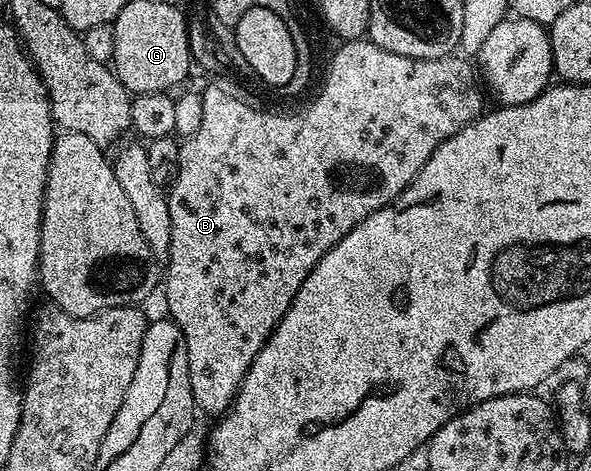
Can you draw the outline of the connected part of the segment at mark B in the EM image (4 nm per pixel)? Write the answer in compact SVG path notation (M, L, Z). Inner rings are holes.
M349 39L341 43L341 46L337 49L337 54L330 59L329 70L325 73L325 86L322 87L321 94L319 94L302 113L264 113L263 110L256 109L255 106L248 105L247 102L240 101L237 97L232 97L221 85L209 85L206 89L203 89L201 93L201 98L203 99L203 119L199 122L199 131L195 131L195 135L186 137L180 142L181 150L179 151L179 159L177 160L177 174L173 176L172 182L167 189L169 210L171 211L171 243L169 244L169 255L167 258L167 264L169 264L169 266L166 267L165 273L163 269L165 305L169 308L168 316L177 324L179 331L183 331L183 339L187 343L187 371L191 379L191 395L193 396L194 406L196 406L200 412L202 409L205 413L217 413L216 415L221 415L233 404L234 399L237 398L237 392L241 390L243 379L255 359L255 355L259 355L259 351L267 343L269 336L273 334L274 327L281 322L283 315L291 307L291 303L295 299L295 295L299 291L303 279L307 279L307 275L315 267L315 263L319 263L319 259L323 259L323 255L327 255L327 251L331 251L331 247L335 247L335 243L339 243L339 239L343 239L343 235L347 235L359 222L367 219L367 215L379 211L385 205L392 205L393 200L413 182L415 175L419 175L423 163L427 163L427 159L431 157L433 152L435 152L448 137L455 135L464 125L469 125L476 117L481 116L483 106L481 106L480 88L482 89L482 86L479 84L478 74L475 72L474 66L470 64L464 56L450 55L440 57L439 59L411 59L407 55L395 55L368 39Z

